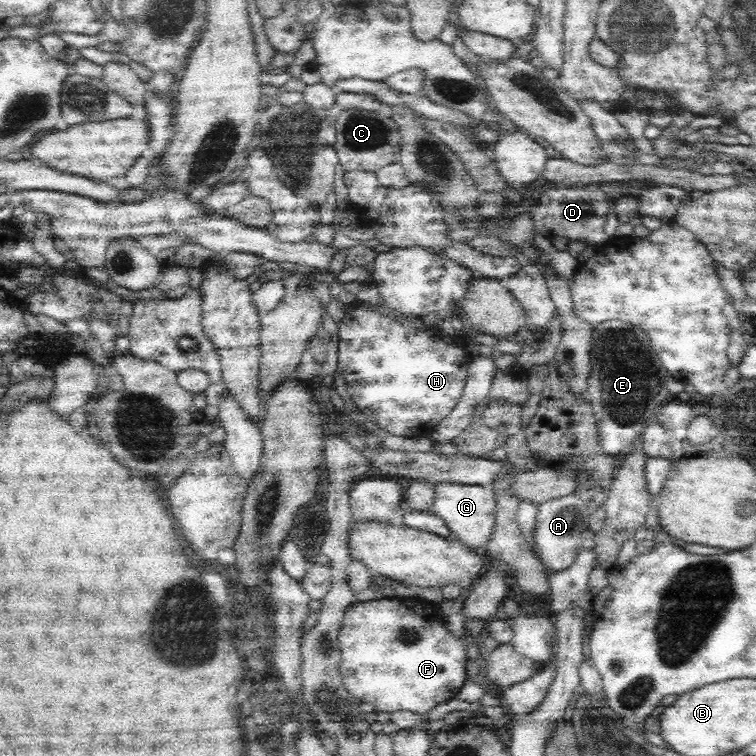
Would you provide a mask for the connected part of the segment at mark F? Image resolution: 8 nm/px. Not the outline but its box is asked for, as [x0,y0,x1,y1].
[338,592,466,716]

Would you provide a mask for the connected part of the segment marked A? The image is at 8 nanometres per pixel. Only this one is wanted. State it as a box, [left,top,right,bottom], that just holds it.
[535,492,590,571]

